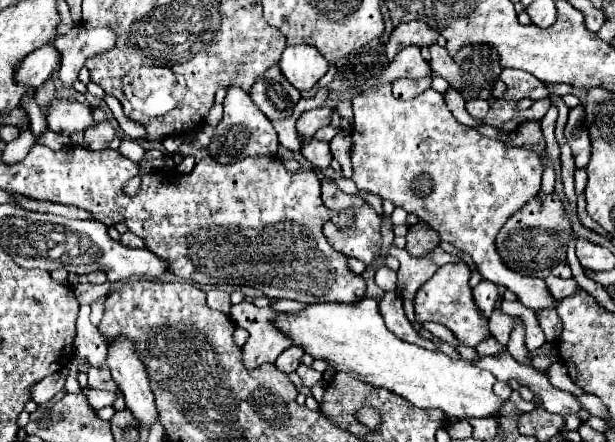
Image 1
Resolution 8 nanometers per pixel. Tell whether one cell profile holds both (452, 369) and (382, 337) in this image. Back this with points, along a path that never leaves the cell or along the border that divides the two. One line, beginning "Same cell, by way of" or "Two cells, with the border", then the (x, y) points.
Same cell, by way of (412, 371)

